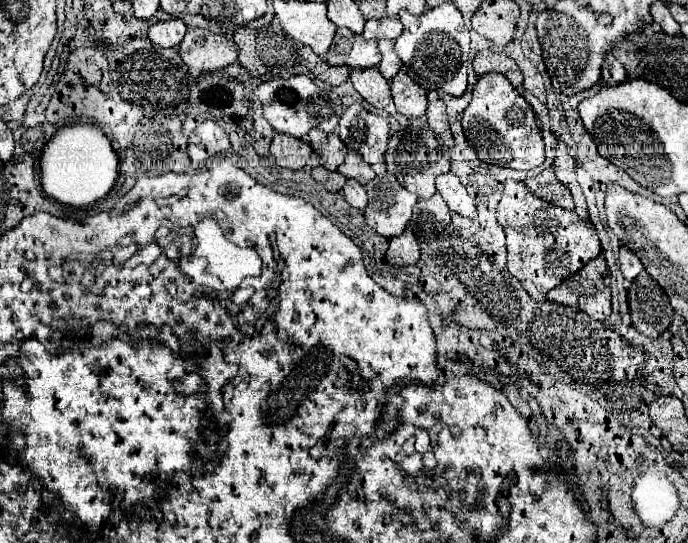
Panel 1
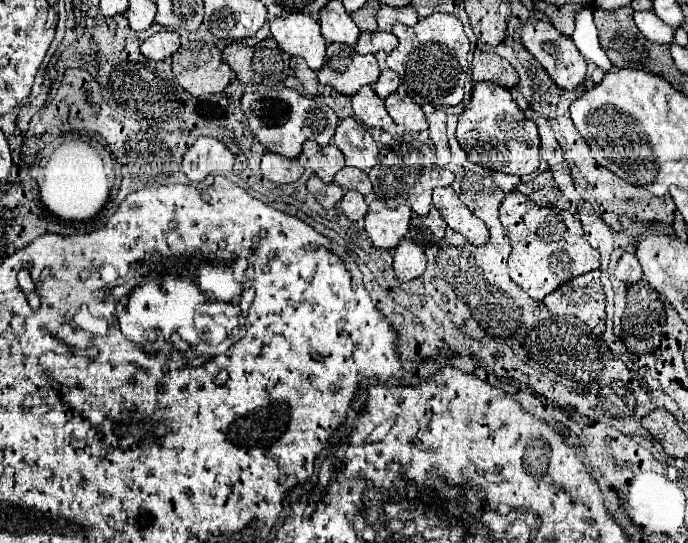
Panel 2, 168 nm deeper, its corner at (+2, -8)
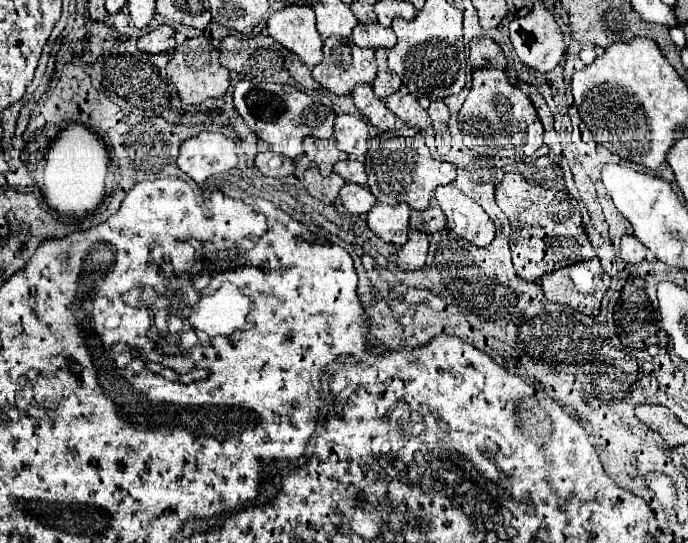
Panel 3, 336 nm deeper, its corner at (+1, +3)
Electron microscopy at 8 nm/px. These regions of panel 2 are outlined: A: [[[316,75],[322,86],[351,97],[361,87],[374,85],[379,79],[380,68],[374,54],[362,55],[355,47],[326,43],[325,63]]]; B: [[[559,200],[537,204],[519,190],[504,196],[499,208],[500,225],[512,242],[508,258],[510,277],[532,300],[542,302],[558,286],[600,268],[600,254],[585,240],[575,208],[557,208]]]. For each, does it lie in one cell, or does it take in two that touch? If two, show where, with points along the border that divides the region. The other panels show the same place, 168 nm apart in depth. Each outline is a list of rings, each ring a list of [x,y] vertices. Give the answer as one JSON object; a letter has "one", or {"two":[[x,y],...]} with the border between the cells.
{"A":"one","B":"one"}

